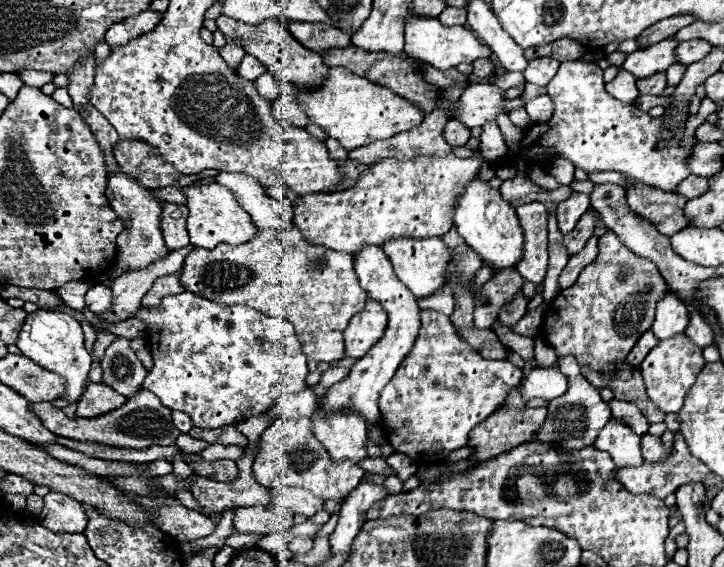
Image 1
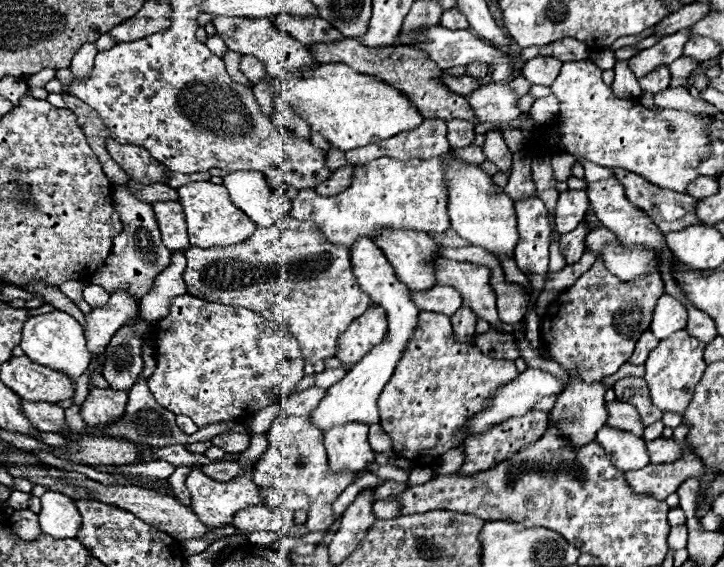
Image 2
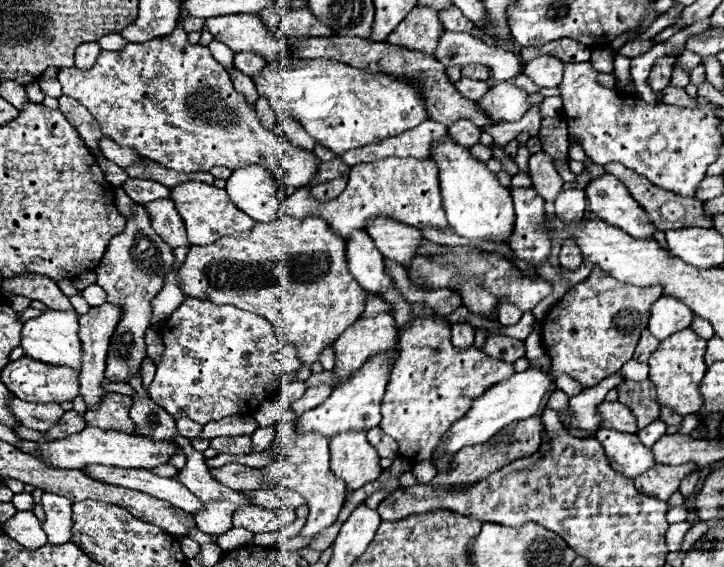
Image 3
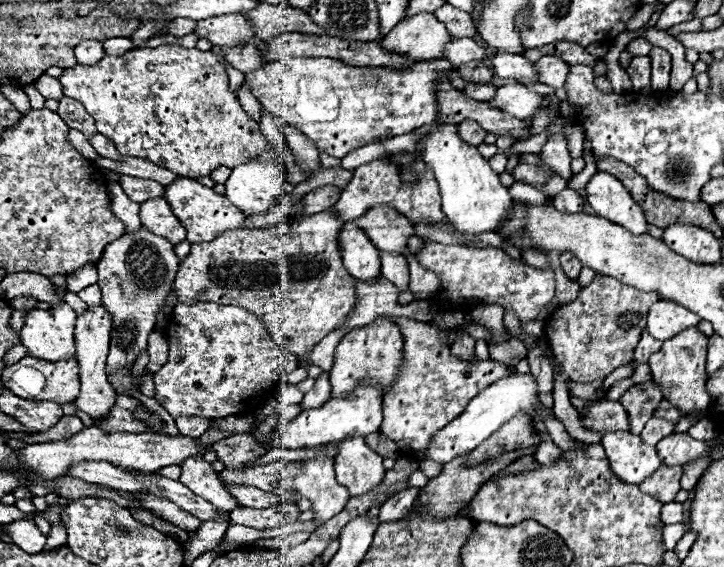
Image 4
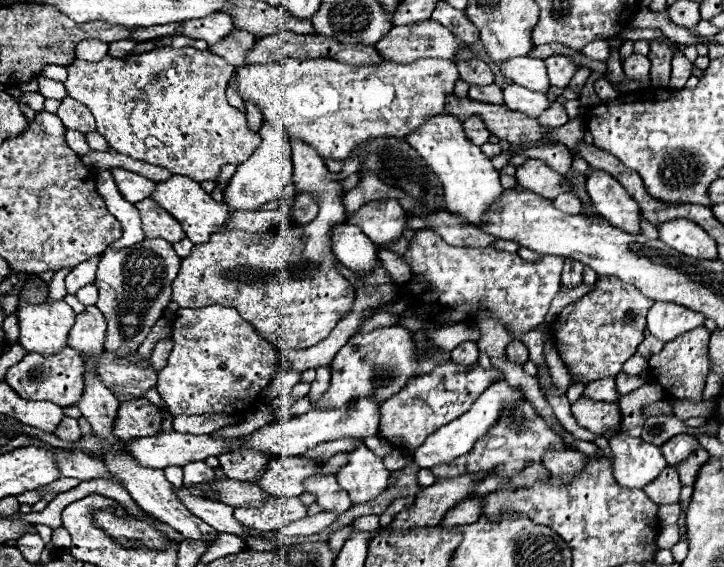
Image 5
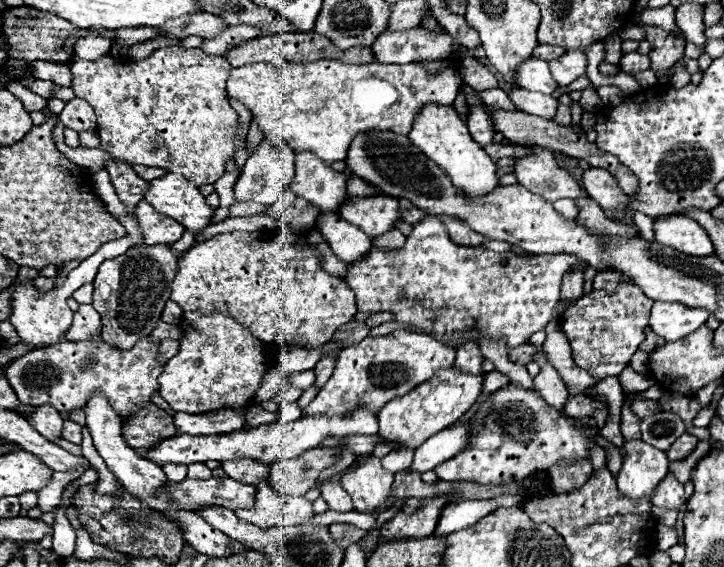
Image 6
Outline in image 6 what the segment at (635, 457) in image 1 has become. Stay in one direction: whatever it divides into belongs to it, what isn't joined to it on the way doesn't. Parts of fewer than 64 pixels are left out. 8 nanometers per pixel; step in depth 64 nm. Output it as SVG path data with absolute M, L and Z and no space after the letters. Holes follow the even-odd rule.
M628 440L622 452L624 460L618 474L618 490L632 500L650 500L668 472L666 452L656 450L642 440Z

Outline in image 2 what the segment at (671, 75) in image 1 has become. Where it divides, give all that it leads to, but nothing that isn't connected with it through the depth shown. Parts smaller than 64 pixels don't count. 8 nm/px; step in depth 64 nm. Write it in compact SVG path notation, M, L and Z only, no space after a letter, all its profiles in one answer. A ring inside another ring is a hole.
M680 56L676 62L672 62L670 74L672 74L672 78L684 78L684 76L692 74L692 70L696 70L696 66L698 66L698 64L692 62L692 58Z

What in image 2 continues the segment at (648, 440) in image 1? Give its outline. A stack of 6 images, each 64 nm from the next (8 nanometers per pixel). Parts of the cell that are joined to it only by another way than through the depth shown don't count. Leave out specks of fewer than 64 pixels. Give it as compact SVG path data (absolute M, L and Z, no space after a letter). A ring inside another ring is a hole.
M656 438L648 442L646 448L648 448L652 464L670 464L670 462L680 460L684 454L694 452L692 446L688 446L686 442L680 446L674 442L674 438Z

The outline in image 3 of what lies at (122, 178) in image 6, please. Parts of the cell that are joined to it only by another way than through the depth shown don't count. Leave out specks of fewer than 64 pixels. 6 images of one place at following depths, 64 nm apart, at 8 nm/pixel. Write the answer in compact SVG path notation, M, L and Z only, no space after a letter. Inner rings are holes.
M130 178L122 184L122 188L136 204L146 204L146 202L152 202L158 198L170 198L170 188L166 188L154 180Z

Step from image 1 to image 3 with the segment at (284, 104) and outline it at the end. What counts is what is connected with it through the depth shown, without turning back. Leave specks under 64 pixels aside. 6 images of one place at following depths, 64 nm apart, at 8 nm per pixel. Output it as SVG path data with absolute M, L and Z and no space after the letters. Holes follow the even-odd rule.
M280 118L278 120L278 126L282 128L282 132L286 134L286 138L294 144L294 146L300 146L302 150L308 150L312 152L314 150L314 138L306 134L306 130L292 118Z

